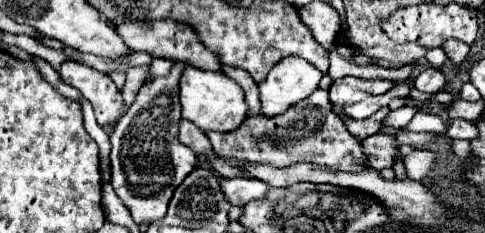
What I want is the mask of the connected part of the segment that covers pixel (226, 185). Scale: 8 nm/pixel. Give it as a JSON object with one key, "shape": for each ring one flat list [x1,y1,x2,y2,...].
{"shape":[[224,178,220,182,220,190,232,206,244,206,250,200,262,198,268,188,270,186,254,178,232,178,232,180]]}

